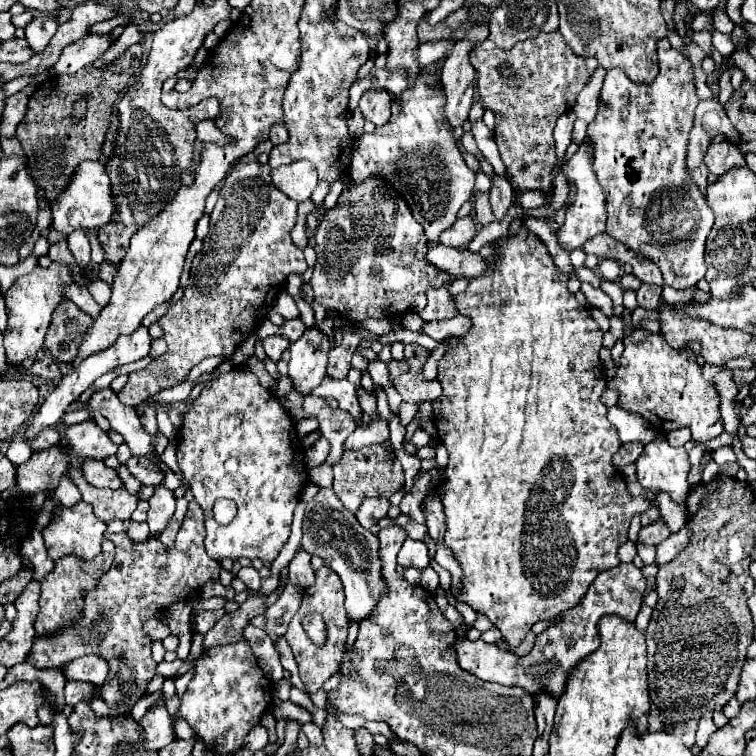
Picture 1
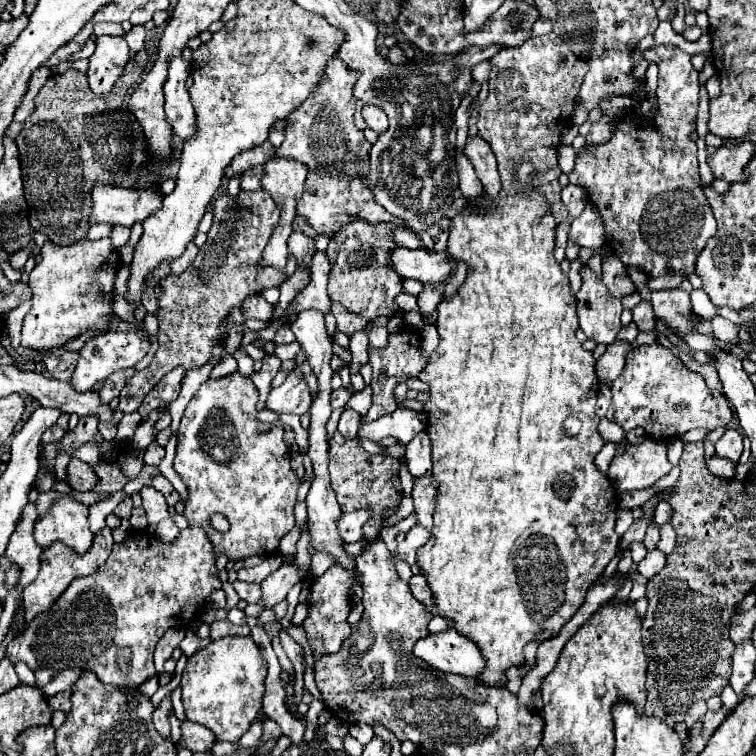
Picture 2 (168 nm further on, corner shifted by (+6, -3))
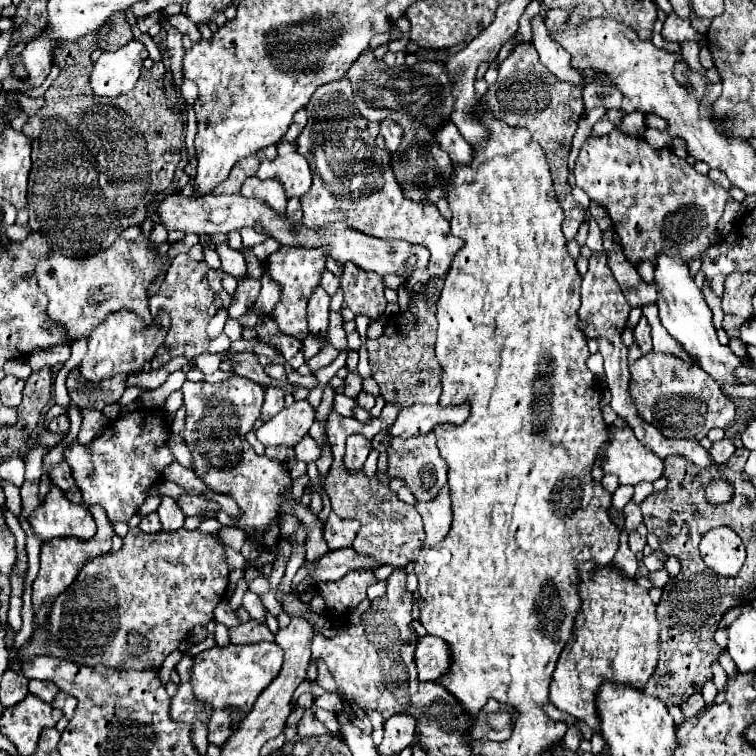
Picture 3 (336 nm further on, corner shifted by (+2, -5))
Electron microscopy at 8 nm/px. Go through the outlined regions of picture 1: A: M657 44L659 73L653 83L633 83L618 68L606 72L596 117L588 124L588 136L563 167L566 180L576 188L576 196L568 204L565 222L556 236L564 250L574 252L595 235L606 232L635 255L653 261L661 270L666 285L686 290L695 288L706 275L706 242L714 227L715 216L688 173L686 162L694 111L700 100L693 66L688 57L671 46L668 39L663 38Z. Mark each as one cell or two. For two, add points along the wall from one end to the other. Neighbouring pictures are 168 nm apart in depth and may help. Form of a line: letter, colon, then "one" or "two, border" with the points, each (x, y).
A: two, border (589, 135), (593, 148), (593, 172), (605, 198), (606, 231)

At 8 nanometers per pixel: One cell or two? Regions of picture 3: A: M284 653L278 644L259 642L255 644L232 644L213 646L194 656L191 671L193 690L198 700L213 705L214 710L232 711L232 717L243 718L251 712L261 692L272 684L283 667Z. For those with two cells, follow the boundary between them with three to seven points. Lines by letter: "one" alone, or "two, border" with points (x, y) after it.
A: one

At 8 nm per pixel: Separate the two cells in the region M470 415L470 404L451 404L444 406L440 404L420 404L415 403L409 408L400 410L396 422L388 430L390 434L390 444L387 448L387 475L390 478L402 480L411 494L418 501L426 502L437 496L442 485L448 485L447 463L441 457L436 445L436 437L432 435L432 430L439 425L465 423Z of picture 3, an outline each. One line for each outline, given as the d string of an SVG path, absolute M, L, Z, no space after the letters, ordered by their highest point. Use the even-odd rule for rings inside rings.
M415 403L409 408L400 410L396 422L388 430L390 436L401 439L414 438L432 433L439 425L465 423L470 415L470 404L451 404L444 406L440 404Z
M432 433L408 439L390 436L390 444L386 452L389 459L387 460L387 475L390 478L402 480L418 501L433 500L442 485L448 485L447 463L437 449L436 437Z

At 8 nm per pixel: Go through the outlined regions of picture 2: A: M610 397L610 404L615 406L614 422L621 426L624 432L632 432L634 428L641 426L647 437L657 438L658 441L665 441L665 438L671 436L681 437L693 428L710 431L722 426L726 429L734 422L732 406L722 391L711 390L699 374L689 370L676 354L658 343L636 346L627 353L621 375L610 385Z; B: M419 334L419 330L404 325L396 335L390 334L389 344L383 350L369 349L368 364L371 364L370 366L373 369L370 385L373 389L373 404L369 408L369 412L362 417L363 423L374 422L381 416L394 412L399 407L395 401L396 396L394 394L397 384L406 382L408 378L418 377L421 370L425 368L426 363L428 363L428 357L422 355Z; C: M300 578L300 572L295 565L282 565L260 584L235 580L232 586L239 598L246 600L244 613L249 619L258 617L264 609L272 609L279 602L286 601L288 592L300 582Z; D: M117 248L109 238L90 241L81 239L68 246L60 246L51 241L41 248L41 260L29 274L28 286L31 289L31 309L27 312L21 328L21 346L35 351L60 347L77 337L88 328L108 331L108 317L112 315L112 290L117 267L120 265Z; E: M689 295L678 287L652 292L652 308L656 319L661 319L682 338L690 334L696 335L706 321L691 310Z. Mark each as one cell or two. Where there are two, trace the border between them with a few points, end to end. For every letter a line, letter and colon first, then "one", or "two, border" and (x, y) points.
A: one
B: one
C: two, border (260, 584), (259, 600), (247, 603)
D: one
E: one

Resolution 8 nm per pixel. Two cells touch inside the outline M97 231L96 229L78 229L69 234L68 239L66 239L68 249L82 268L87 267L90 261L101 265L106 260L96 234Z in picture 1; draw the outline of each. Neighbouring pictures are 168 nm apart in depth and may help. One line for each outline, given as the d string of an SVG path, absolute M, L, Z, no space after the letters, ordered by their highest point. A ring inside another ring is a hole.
M78 229L68 235L66 239L67 245L69 246L71 253L73 253L74 259L80 267L87 267L90 263L90 240L89 233L87 231Z
M85 229L87 233L89 233L89 240L90 240L90 261L93 263L96 263L98 265L101 265L103 261L106 259L104 258L104 252L103 248L100 245L100 242L98 240L98 235L96 234L98 230L96 229Z

